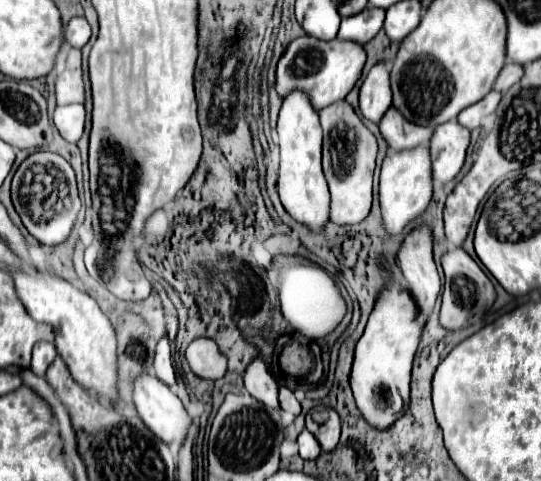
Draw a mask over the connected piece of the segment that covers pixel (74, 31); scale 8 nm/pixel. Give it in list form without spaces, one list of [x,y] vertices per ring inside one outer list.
[[[73,17],[65,27],[65,39],[69,45],[81,49],[91,37],[91,27],[85,21],[85,17]]]

